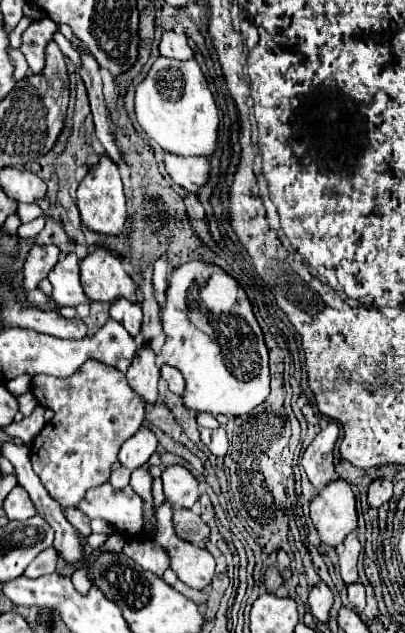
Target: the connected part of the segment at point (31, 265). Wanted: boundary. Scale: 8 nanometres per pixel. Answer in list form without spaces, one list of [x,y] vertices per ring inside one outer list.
[[[33,243],[27,259],[25,259],[25,267],[23,267],[23,289],[31,291],[37,287],[37,283],[41,279],[47,277],[47,273],[55,267],[59,259],[59,247],[57,245],[39,245]]]

